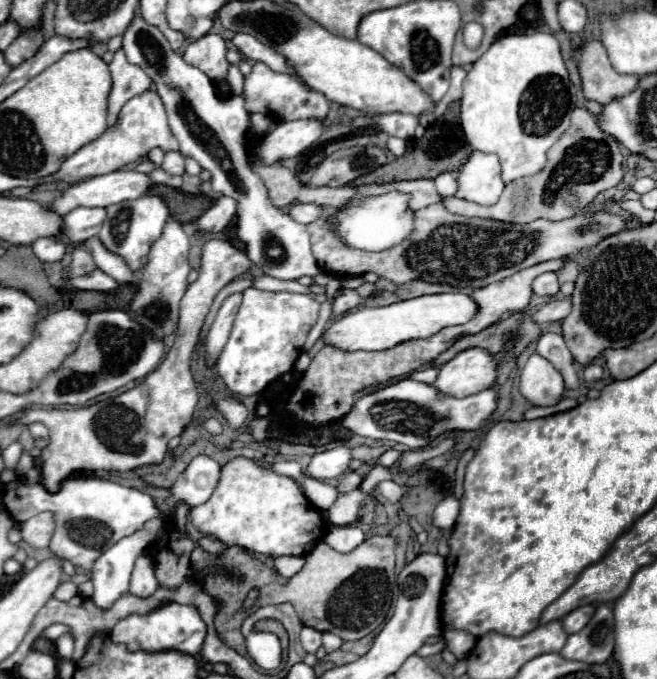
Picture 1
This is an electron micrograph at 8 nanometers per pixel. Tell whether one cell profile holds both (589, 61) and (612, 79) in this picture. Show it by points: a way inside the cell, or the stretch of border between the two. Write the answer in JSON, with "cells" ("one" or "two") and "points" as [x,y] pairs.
{"cells":"one","points":[[599,68]]}

